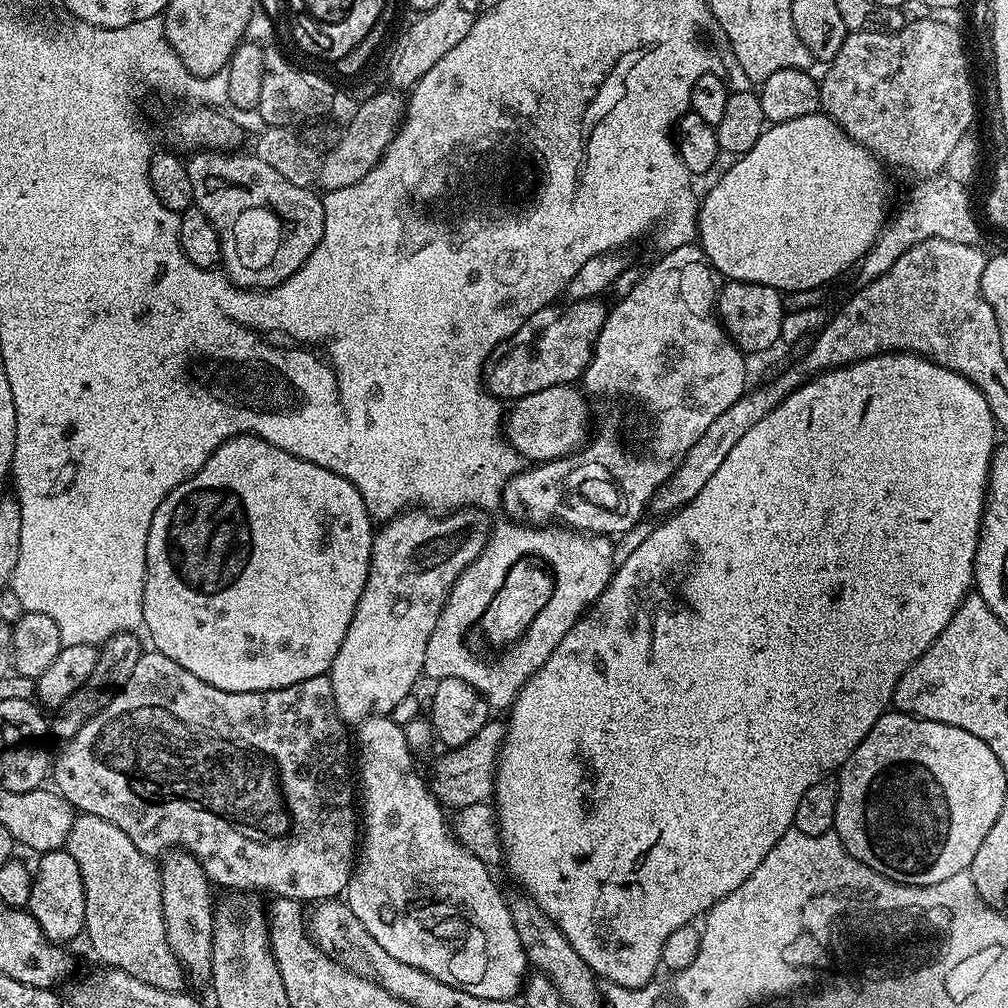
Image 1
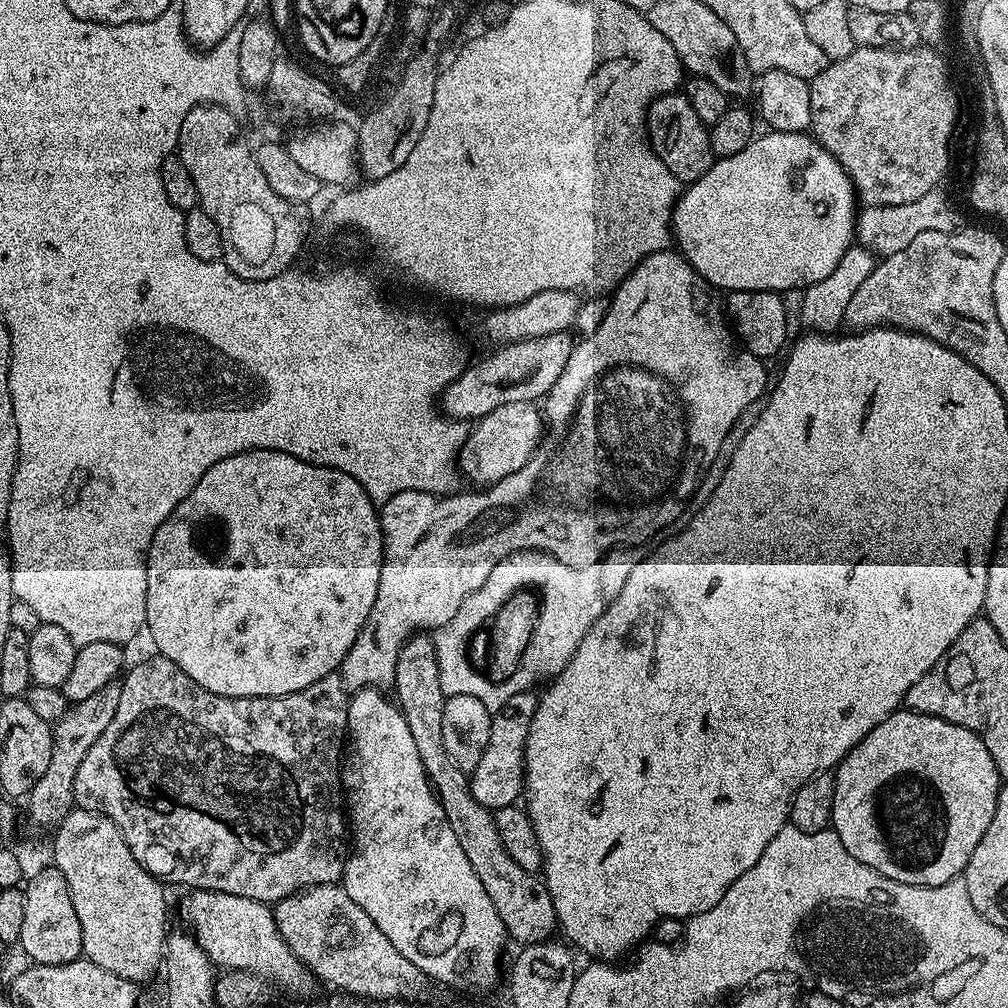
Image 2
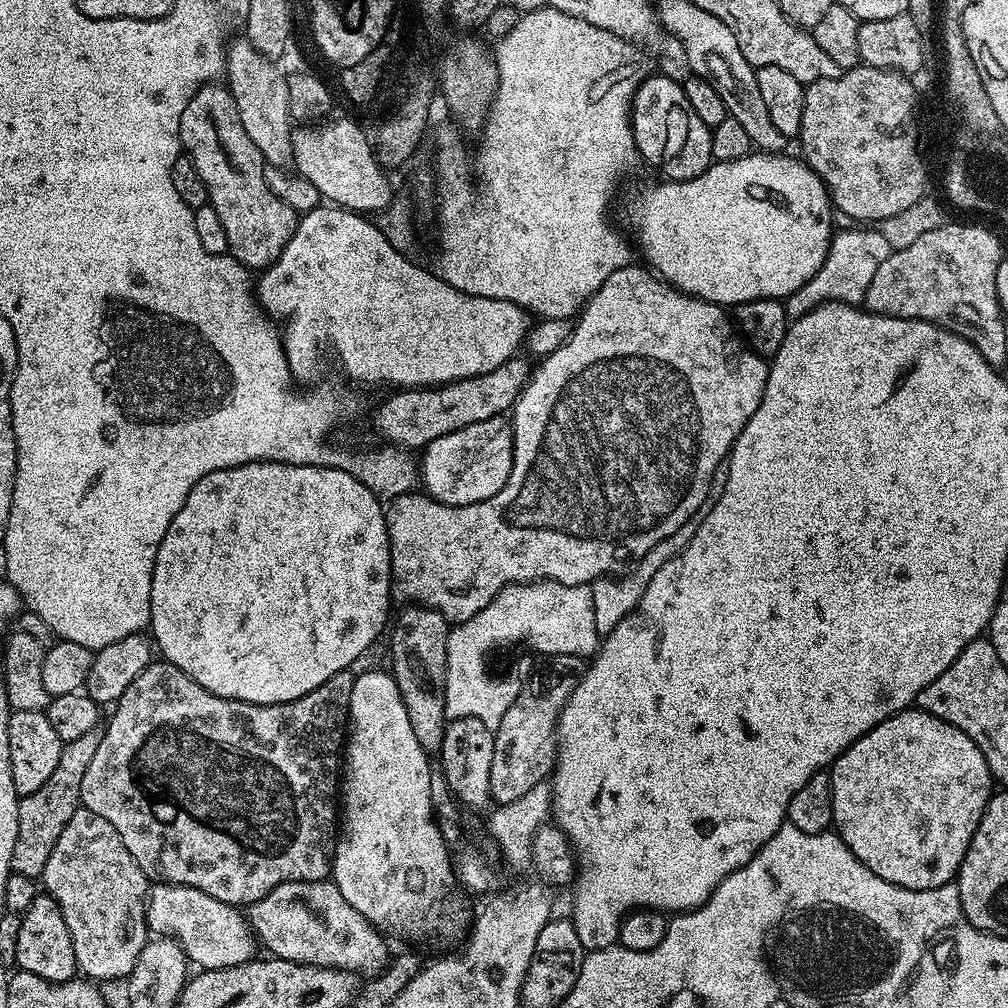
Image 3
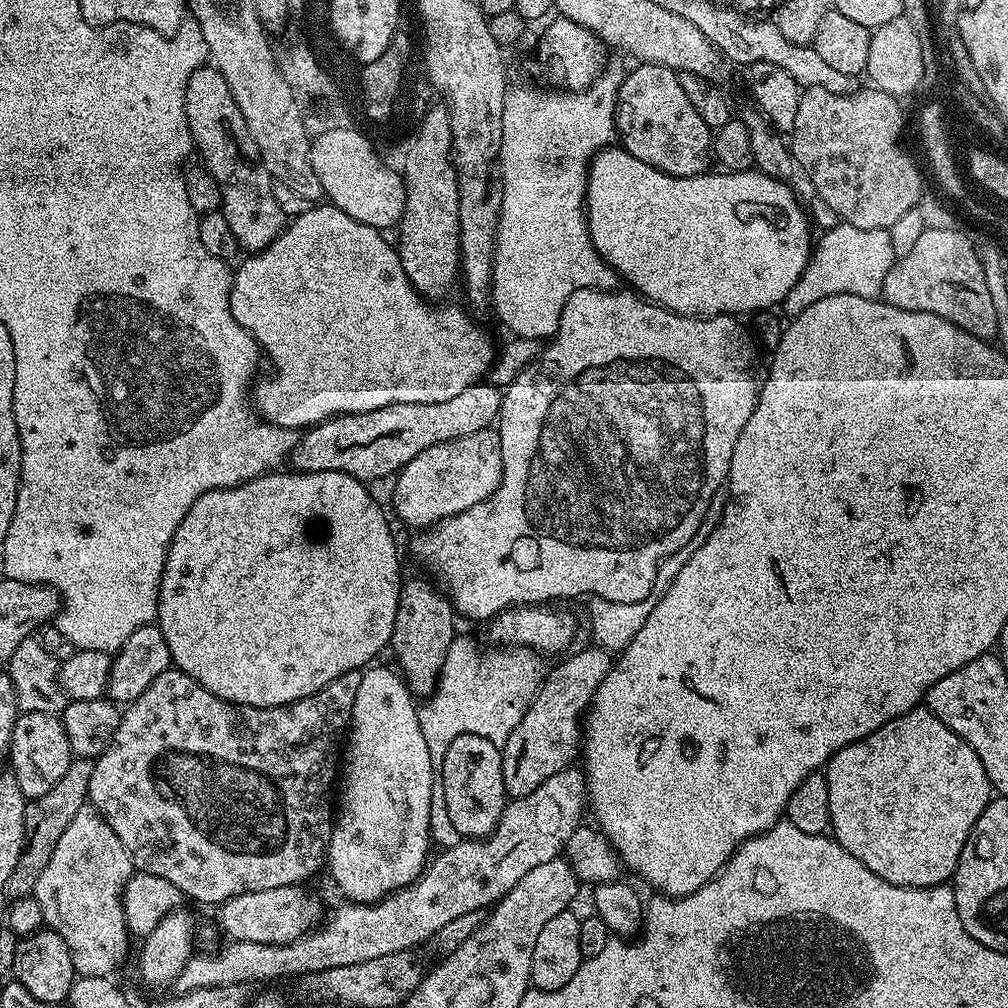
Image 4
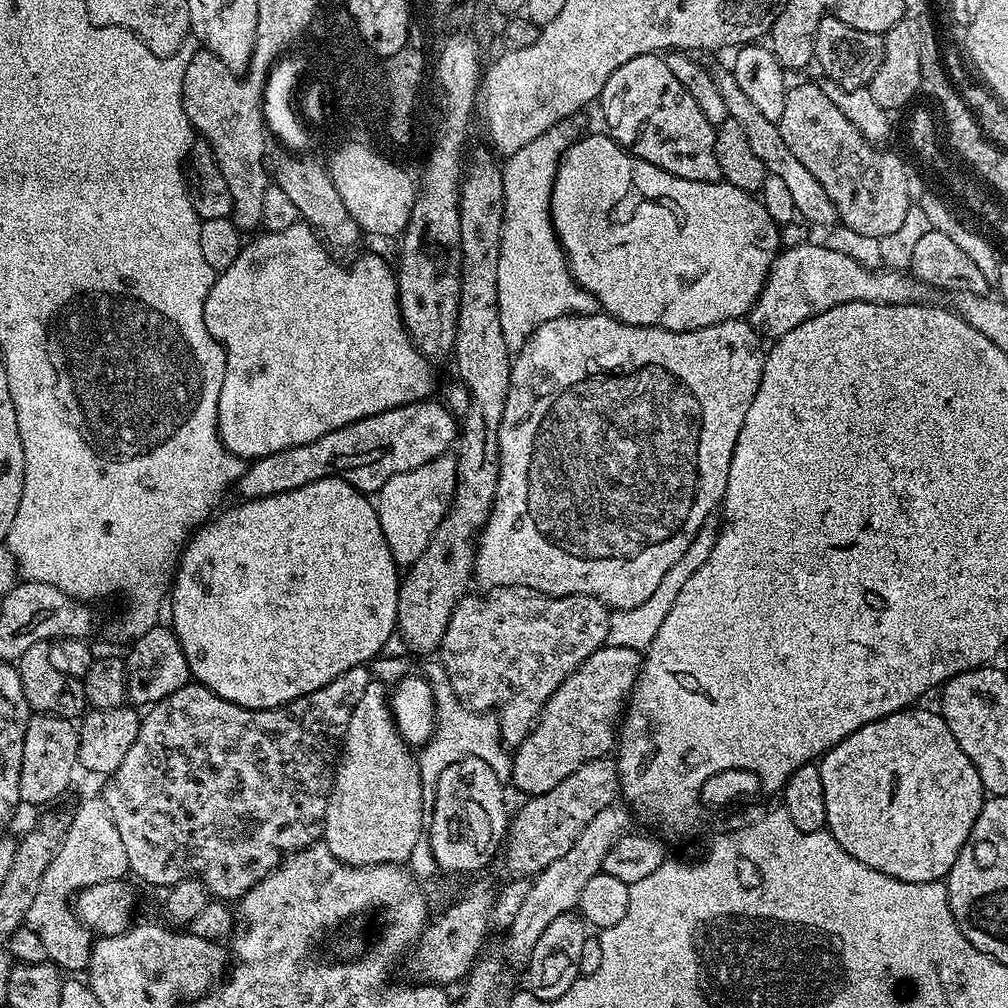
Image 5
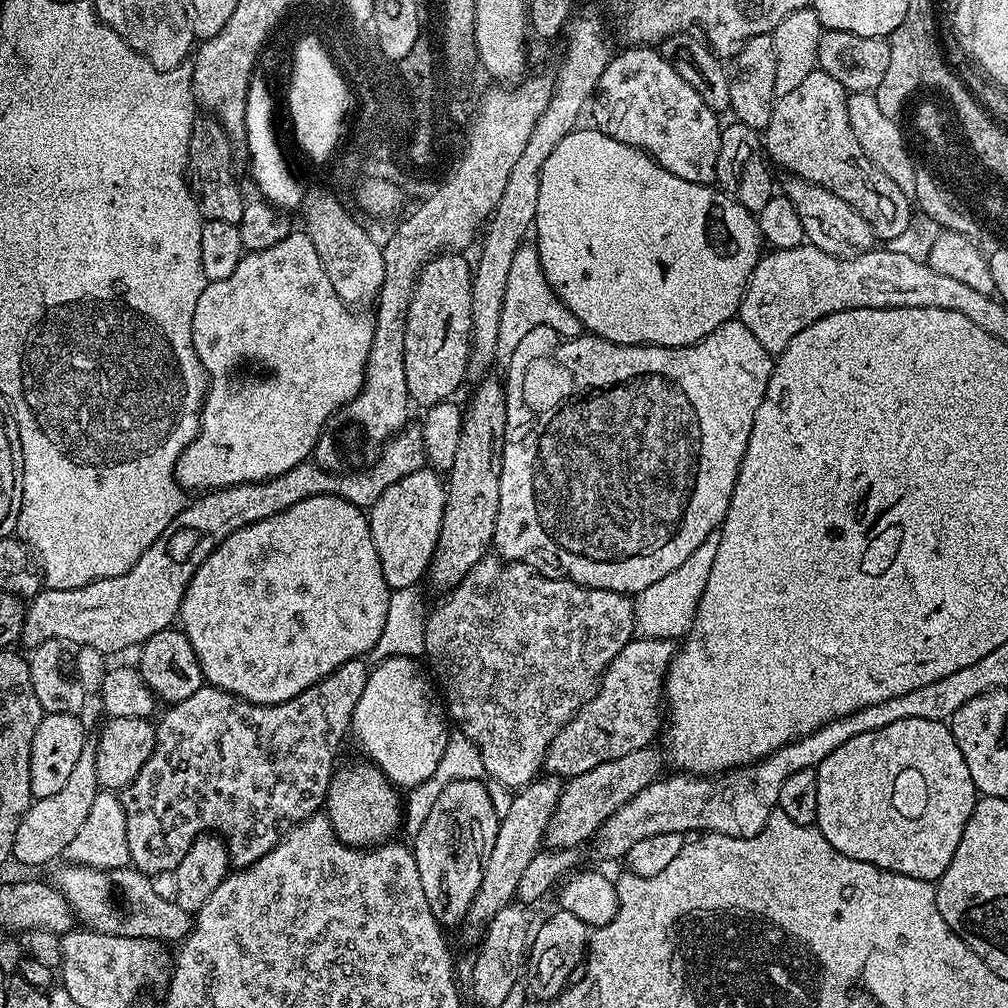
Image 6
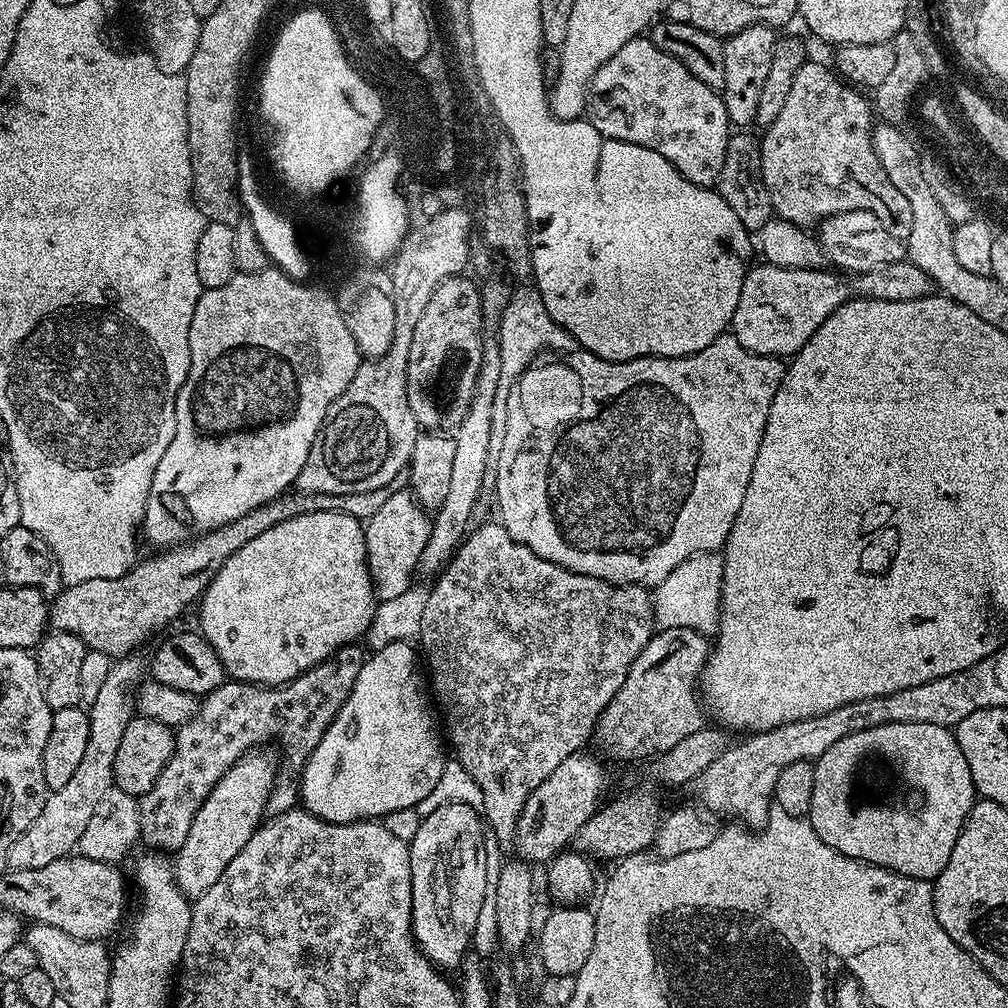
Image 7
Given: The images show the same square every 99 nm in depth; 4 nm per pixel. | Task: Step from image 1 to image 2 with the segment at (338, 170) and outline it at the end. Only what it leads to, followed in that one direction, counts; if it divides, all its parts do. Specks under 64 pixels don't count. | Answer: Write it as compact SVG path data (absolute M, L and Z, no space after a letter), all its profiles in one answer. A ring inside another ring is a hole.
M444 15L439 19L431 32L431 42L427 44L428 53L423 54L408 68L408 78L404 81L403 87L395 99L383 108L383 111L376 112L371 119L364 124L361 141L364 143L364 163L367 165L367 172L371 173L371 181L386 178L386 174L394 174L406 158L418 146L418 138L422 138L422 130L426 130L430 118L430 106L434 106L434 86L438 75L438 64L436 68L436 51L444 39L449 39L450 18Z

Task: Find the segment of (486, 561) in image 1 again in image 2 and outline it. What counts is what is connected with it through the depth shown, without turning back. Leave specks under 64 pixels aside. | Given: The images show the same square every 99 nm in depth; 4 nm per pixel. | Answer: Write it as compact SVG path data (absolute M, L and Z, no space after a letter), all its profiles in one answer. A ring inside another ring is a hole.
M536 552L536 564L546 564L552 576L550 580L536 580L538 586L535 591L540 595L540 609L536 612L536 621L533 624L531 621L526 650L522 650L514 668L499 673L500 680L496 680L493 674L486 674L494 654L493 631L502 610L506 610L510 604L518 604L519 595L525 591L518 580L504 586L496 578L486 578L486 582L482 582L482 586L478 586L478 590L474 590L474 594L470 594L462 606L458 606L458 614L435 629L436 657L445 697L468 694L470 698L478 698L478 702L490 710L499 710L514 694L535 689L539 680L547 681L561 672L578 650L582 638L586 638L594 622L598 622L606 607L606 595L595 567L571 568L553 556L540 558L540 552Z

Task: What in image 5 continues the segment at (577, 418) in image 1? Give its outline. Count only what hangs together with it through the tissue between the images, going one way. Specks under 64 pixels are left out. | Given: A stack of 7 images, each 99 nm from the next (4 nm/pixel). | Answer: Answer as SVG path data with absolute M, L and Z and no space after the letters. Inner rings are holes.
M445 454L426 462L426 466L418 466L406 474L394 474L394 478L390 478L380 487L380 491L375 493L374 503L378 522L382 526L382 534L386 534L386 546L390 546L390 554L396 559L397 565L410 565L424 553L434 530L438 530L442 518L448 512L448 507L452 505L452 493L455 491L456 457Z

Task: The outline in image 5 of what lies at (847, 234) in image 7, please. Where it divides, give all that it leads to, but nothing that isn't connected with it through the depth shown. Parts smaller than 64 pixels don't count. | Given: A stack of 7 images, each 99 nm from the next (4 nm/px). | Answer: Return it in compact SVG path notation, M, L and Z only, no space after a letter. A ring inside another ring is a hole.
M727 67L715 69L714 75L718 90L721 91L722 98L726 101L726 110L730 119L738 122L738 126L742 126L742 130L746 130L746 139L754 149L754 155L757 158L762 158L765 173L772 173L783 179L783 183L790 190L791 197L794 198L797 213L801 217L804 215L810 223L817 224L824 230L831 229L838 220L836 204L830 198L830 194L826 194L826 190L822 190L822 182L818 182L818 178L814 178L814 174L810 174L810 170L806 170L806 166L802 166L802 162L798 162L798 158L794 158L790 146L786 146L786 142L782 142L779 123L765 118L754 107L754 102L750 102L750 98L746 98L745 92L739 88L738 78L734 78L734 74Z

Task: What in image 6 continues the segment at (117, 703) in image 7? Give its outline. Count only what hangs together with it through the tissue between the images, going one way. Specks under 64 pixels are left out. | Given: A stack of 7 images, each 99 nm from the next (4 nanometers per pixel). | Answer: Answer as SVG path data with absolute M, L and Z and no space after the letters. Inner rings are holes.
M86 742L82 746L82 754L78 762L71 768L62 790L58 794L50 794L50 798L33 800L27 812L18 822L18 830L14 834L11 859L25 864L28 868L36 868L39 864L48 864L51 860L63 857L68 851L70 842L78 834L82 822L86 822L90 814L90 806L94 806L94 798L101 791L96 769L96 745Z

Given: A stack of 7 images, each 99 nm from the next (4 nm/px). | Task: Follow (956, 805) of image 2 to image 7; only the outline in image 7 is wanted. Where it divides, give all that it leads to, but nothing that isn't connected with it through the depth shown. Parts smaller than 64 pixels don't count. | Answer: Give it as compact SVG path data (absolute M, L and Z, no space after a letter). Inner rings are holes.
M887 724L874 726L870 730L858 730L858 734L846 734L846 738L834 742L826 754L822 754L814 762L814 795L810 797L810 810L807 820L813 830L826 842L826 846L834 846L842 854L891 872L897 872L910 878L918 878L929 882L935 881L942 874L946 862L950 862L950 850L954 850L954 842L958 842L960 831L964 829L964 822L968 819L973 804L978 799L974 782L970 778L970 766L966 766L966 758L958 746L955 735L940 724Z

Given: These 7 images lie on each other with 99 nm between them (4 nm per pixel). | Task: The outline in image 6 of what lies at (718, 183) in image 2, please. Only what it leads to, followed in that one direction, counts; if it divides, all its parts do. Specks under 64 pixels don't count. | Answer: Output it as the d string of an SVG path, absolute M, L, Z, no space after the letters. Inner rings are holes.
M577 127L575 132L566 134L566 138L558 142L554 154L546 158L546 166L542 166L534 225L534 247L542 262L548 285L552 287L554 295L576 315L576 321L585 333L600 336L615 344L653 344L667 348L685 348L697 344L702 338L706 338L706 334L718 330L718 326L739 313L748 279L762 255L762 237L757 217L719 187L686 182L686 178L678 178L678 174L670 174L670 170L658 166L640 148L618 142L603 130L595 132L592 128L584 127Z

